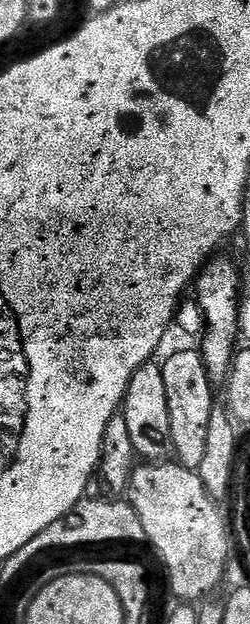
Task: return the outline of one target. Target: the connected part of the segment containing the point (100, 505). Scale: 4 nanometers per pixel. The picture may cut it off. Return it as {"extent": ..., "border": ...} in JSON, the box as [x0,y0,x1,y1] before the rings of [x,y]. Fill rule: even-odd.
{"extent":[26,496,146,559],"border":[[[89,496],[78,502],[70,514],[63,516],[55,524],[43,528],[43,532],[39,532],[35,540],[26,544],[27,552],[40,559],[48,550],[57,550],[60,546],[101,546],[104,542],[144,543],[146,536],[143,532],[143,520],[139,520],[139,516],[128,501],[101,498]]]}

